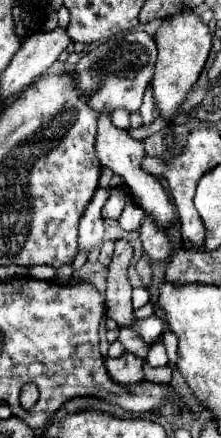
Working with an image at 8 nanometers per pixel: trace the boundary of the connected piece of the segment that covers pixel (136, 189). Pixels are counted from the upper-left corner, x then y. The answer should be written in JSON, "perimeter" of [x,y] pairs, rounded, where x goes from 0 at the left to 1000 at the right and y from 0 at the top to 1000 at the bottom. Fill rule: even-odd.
{"perimeter":[[[452,260],[452,269],[443,269],[434,352],[443,352],[452,374],[462,374],[471,384],[498,384],[516,397],[534,397],[534,402],[561,406],[561,420],[570,420],[579,434],[597,438],[615,466],[624,466],[633,475],[652,475],[661,484],[679,484],[724,521],[760,521],[760,516],[787,511],[805,500],[805,486],[769,463],[747,436],[733,434],[724,416],[715,416],[697,402],[661,397],[661,393],[633,384],[633,370],[643,370],[643,361],[661,356],[643,324],[606,320],[579,301],[525,292],[525,288],[498,279],[498,260]]]}

